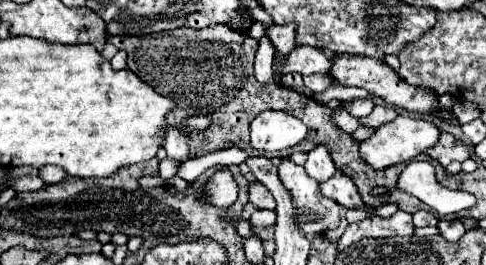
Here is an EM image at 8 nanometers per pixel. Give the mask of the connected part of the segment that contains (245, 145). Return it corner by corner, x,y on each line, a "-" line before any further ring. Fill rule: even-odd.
214,25
214,27
204,27
204,29
180,27
172,31
150,33
150,35
116,35
114,37
106,33
106,41
128,53
128,69
132,73
136,73
144,83
148,83
156,93
174,101
174,109
166,117
170,125
184,127
186,119
192,115
210,117
210,125
206,129
202,131
190,129
192,155
212,153
216,149
222,149
222,143
232,141
240,149
248,151
250,156
262,154
264,156
264,152
259,152
250,145
250,123
258,115
252,115
250,111
252,109
265,109
264,111
278,109
278,111
289,112
298,117
308,127
308,135
296,146
265,153
269,158
290,157
294,152
308,153
316,145
326,145
336,169
354,181
366,205
378,207
380,203
396,203
402,211
408,211
408,213
416,213
418,209
424,209
424,203
420,199
408,193
400,193
394,187
406,163
400,163
400,165
394,165
392,169
384,169
376,173
376,169
360,161
360,155
358,155
360,143
330,123
330,115
334,113
330,107
320,105
312,97
300,95
288,87
280,87
274,81
270,85
260,85
254,77
254,55
258,49
258,41
252,39
248,33
234,33
226,25
-
376,185
388,187
390,193
382,199
376,199
374,195
370,195
372,187

